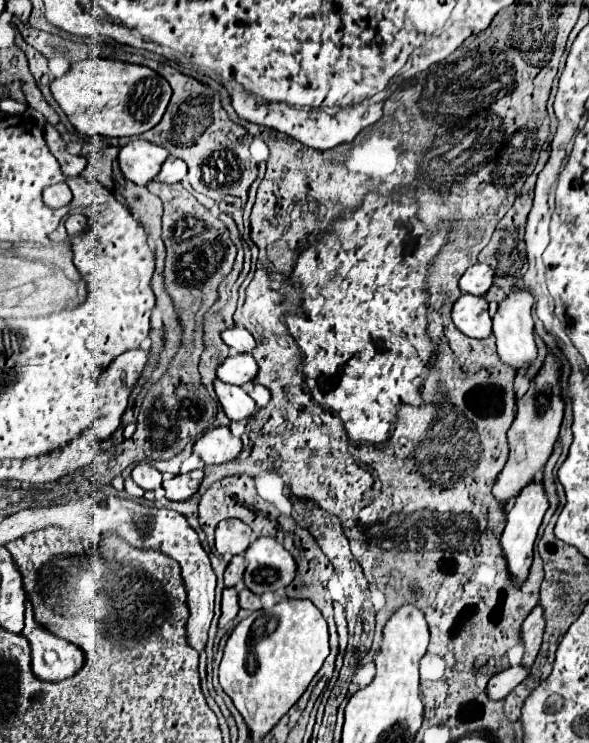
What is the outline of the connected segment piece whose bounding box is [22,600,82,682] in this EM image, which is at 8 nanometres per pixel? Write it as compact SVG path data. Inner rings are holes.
M30 600L26 602L26 628L22 632L32 646L32 672L40 680L58 682L76 674L82 664L82 650L68 640L62 640L48 632L34 620Z

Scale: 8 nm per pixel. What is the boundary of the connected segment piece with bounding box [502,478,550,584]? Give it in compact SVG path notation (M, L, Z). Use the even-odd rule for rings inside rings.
M534 478L532 484L524 486L512 498L512 502L508 506L508 522L506 522L506 528L504 528L504 534L502 534L502 550L504 550L504 556L508 560L508 568L512 572L512 578L518 584L528 578L528 570L530 570L530 564L532 564L532 546L534 546L538 526L542 524L542 518L544 518L548 506L550 504L548 504L548 496L544 492L544 484L538 478Z

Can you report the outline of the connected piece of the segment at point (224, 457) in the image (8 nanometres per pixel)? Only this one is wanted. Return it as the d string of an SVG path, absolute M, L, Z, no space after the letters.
M218 426L204 432L194 444L194 452L202 458L206 466L234 460L240 454L240 450L242 450L242 440L236 438L228 426Z

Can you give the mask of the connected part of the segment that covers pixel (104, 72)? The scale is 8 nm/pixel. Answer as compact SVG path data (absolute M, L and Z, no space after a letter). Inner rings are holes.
M90 58L70 66L70 70L50 84L52 96L68 116L70 124L84 136L140 136L154 128L170 102L170 84L154 70L138 64Z

